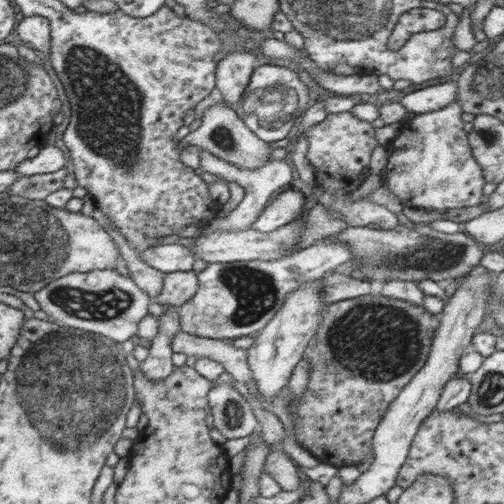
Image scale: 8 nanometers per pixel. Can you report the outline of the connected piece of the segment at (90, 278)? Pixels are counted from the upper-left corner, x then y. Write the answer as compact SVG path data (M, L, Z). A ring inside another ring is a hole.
M116 269L72 272L50 281L33 293L40 309L46 312L50 322L72 326L72 330L87 334L108 336L121 344L127 339L136 339L140 321L148 314L152 300L140 289L130 275L123 276Z

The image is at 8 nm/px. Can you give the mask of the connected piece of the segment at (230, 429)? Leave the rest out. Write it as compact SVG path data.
M214 384L209 390L208 402L213 426L227 440L250 436L258 428L250 403L231 384Z

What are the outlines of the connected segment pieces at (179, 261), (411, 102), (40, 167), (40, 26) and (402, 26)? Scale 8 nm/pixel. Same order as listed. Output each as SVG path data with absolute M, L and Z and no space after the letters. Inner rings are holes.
M164 244L148 248L138 257L148 266L167 273L192 271L196 260L196 256L180 244Z
M455 81L436 84L418 89L402 98L402 104L410 113L416 116L426 112L434 112L445 108L457 98L458 85Z
M42 146L38 156L35 158L26 159L21 164L16 166L14 170L18 177L26 177L36 174L48 174L62 168L67 168L66 156L60 148L56 146Z
M40 15L24 17L16 26L16 34L20 42L27 44L33 50L50 52L52 30L47 18Z
M413 8L399 16L398 22L388 38L388 49L398 50L418 32L435 31L446 22L443 12L431 8Z

